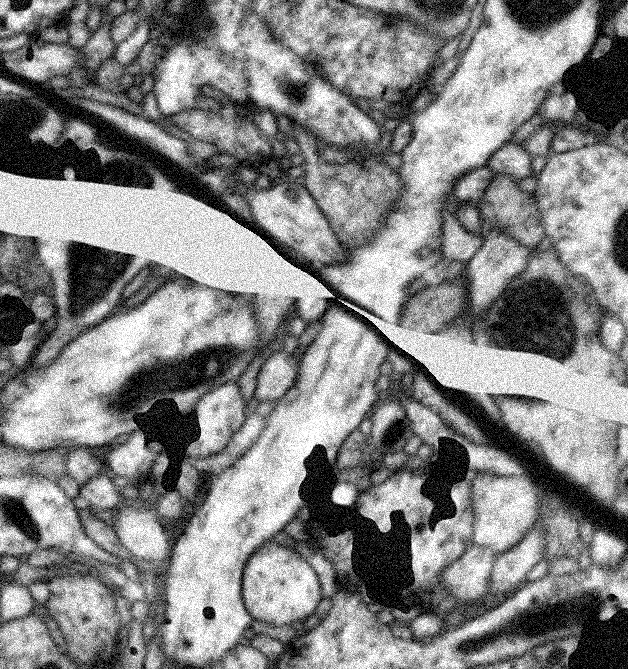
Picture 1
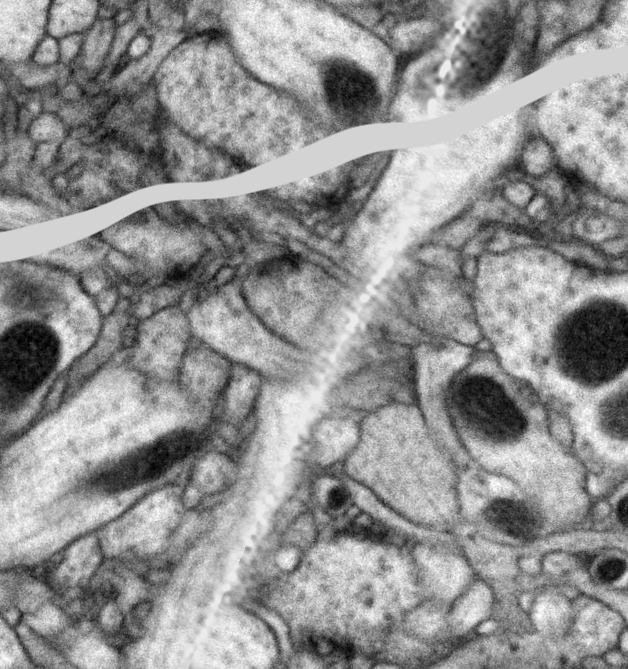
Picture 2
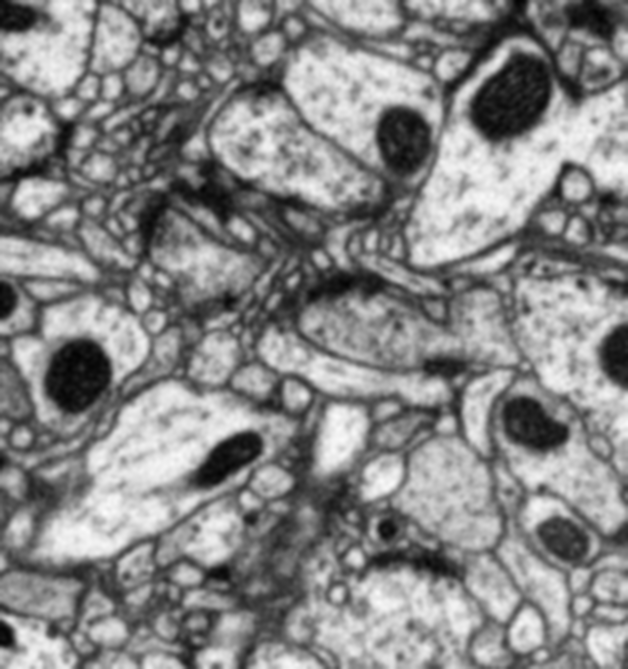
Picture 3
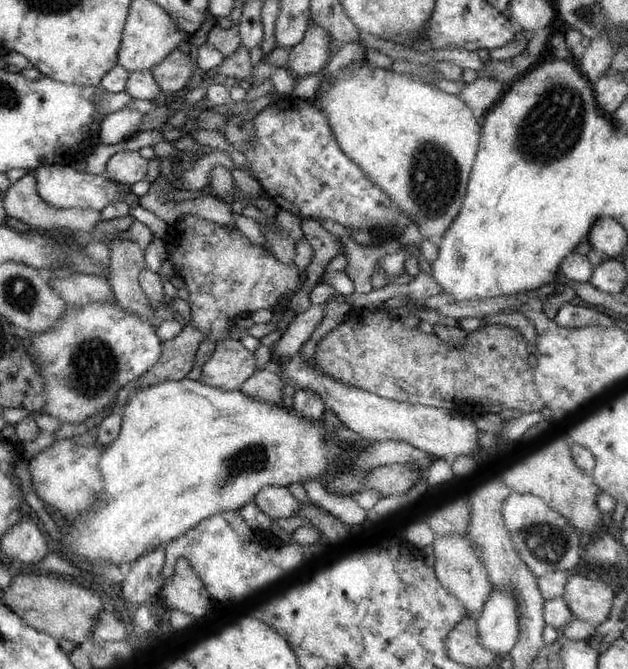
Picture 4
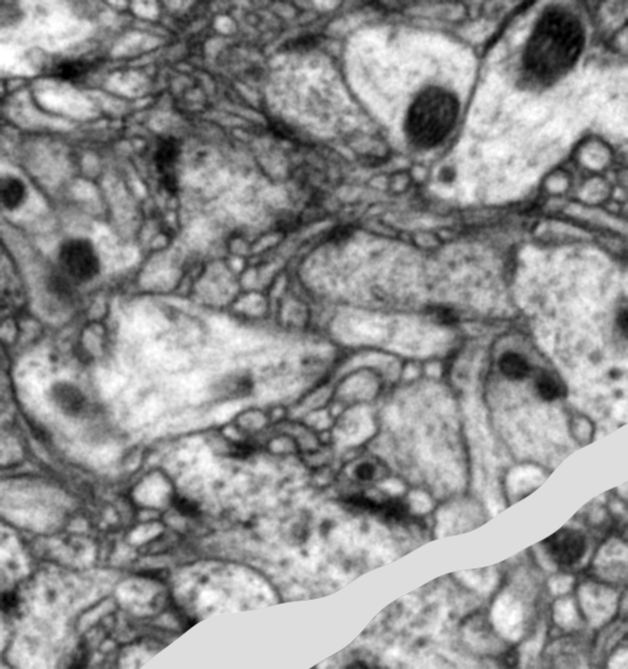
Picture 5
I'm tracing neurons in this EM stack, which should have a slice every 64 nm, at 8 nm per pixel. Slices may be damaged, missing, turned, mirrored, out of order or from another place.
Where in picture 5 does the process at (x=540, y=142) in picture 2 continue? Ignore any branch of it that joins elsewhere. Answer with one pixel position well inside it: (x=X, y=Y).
(x=597, y=157)

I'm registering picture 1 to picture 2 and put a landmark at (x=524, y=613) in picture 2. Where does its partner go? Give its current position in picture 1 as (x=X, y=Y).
(x=584, y=550)

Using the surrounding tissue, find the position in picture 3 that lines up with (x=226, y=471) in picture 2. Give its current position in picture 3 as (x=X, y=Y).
(x=278, y=480)

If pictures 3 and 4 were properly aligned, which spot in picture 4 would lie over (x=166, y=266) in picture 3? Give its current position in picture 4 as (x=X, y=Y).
(x=185, y=272)

